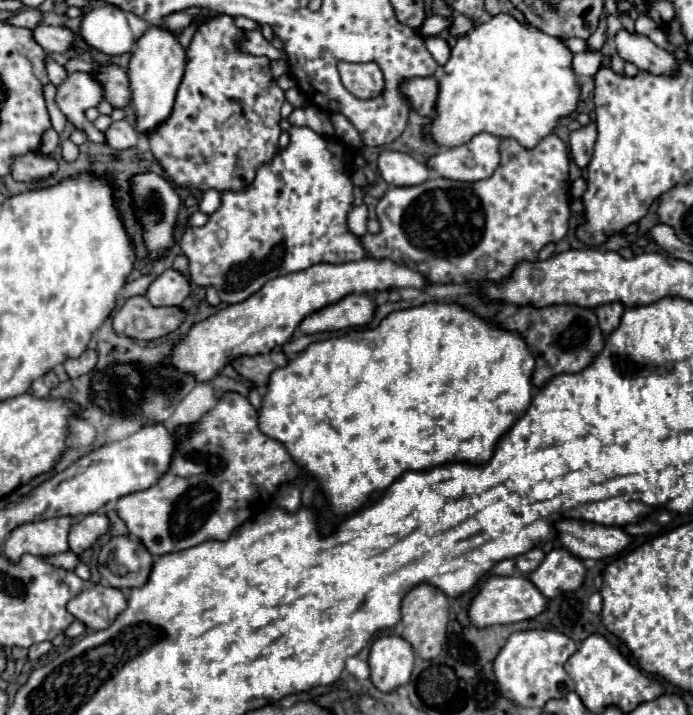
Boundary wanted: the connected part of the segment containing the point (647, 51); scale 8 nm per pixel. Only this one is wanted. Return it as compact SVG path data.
M620 30L614 36L618 54L626 60L636 64L640 70L654 72L654 74L674 74L676 60L664 48L656 46L650 38L642 34L632 34L628 30Z

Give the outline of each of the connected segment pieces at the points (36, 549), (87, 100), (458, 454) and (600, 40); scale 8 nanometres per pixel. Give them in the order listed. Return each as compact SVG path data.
M72 516L22 524L4 542L4 556L8 560L18 560L26 552L42 558L66 552L70 526Z
M96 72L68 74L66 82L58 86L58 94L56 94L56 102L60 110L68 116L68 120L76 128L84 130L88 134L88 140L94 144L106 144L106 136L104 132L96 130L92 122L86 120L84 110L98 106L102 98L104 98L104 92L102 92L102 84Z
M430 302L416 308L390 312L374 328L354 330L340 338L314 342L300 356L290 360L288 366L274 370L268 382L264 404L260 408L260 428L270 438L276 438L286 446L286 450L296 460L296 464L304 468L304 474L316 474L316 478L322 482L322 492L330 500L332 512L346 516L362 508L362 504L368 500L368 496L374 490L386 490L396 478L400 478L408 470L420 472L420 470L428 470L428 468L444 466L452 462L466 462L474 466L488 462L494 454L498 440L514 426L518 418L522 418L522 414L530 406L532 370L534 370L534 358L528 352L528 346L518 332L504 330L498 326L496 320L484 320L460 304L432 304Z
M600 20L598 22L598 28L596 28L596 32L588 38L588 44L590 44L590 48L592 50L600 50L600 46L604 44L604 40L606 40L608 36L606 36L606 20Z

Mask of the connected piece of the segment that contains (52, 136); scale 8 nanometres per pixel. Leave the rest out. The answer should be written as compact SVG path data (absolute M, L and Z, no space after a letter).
M46 130L44 136L42 136L42 148L40 148L40 150L42 150L44 154L52 154L54 148L58 146L58 142L60 142L60 140L58 140L58 134L56 134L54 130Z

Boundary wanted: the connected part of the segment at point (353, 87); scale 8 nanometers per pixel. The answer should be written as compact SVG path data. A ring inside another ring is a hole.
M340 62L338 72L342 78L342 84L350 94L356 98L376 98L384 90L384 76L378 64L368 62L368 64L350 64L350 62Z

